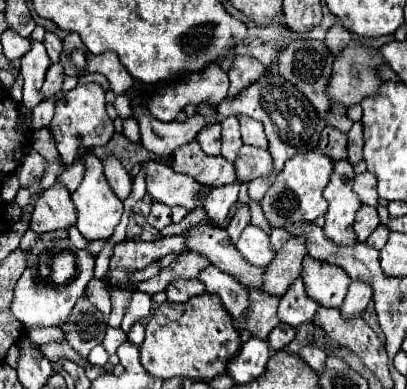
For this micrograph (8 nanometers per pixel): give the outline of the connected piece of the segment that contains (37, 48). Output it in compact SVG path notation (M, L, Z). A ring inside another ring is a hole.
M31 40L31 50L21 58L21 76L25 80L23 86L23 106L33 110L41 102L41 84L45 80L45 72L51 60L45 52L43 42Z

